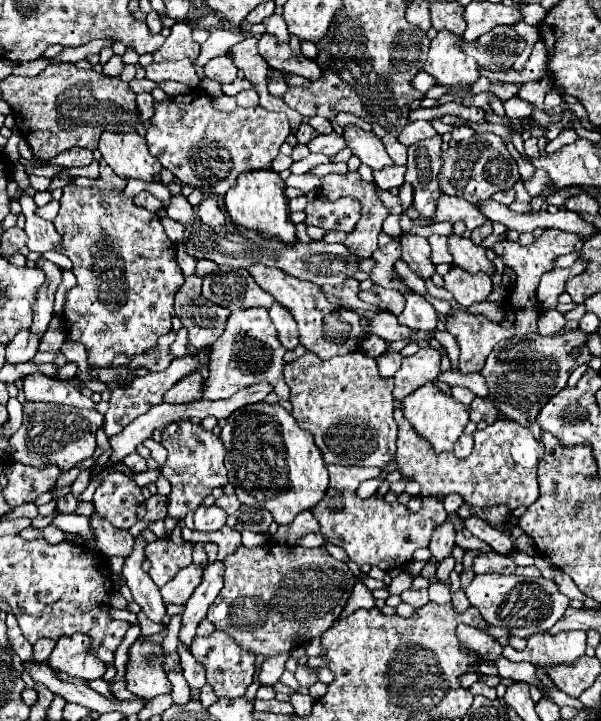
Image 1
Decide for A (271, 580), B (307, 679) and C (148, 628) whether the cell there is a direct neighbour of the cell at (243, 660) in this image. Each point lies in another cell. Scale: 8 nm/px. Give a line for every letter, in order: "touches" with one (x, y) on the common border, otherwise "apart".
A: touches (235, 641)
B: apart
C: apart

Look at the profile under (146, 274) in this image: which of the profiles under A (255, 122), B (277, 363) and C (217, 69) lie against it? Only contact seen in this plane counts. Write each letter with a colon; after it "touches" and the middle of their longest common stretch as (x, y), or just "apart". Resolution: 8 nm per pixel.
A: apart
B: apart
C: apart

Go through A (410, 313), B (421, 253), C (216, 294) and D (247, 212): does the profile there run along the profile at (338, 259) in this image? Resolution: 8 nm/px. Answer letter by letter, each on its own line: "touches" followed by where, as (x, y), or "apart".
A: apart
B: apart
C: touches (233, 266)
D: touches (263, 237)

